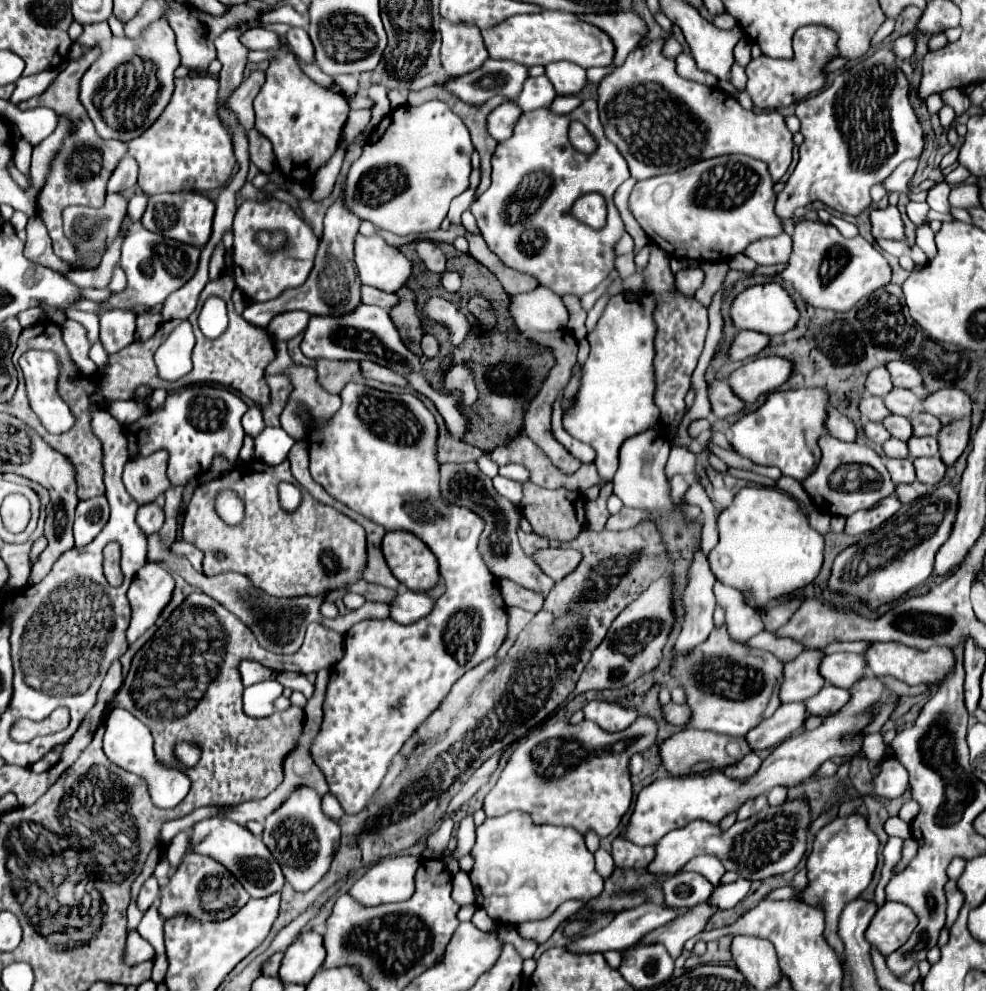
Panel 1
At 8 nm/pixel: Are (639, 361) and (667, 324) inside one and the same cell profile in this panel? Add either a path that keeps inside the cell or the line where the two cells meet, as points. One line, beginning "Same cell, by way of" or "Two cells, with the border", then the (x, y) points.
Two cells, with the border (645, 291), (657, 299), (657, 309), (654, 313), (655, 324), (657, 325), (655, 336), (656, 356), (653, 362), (656, 378), (654, 399), (661, 412)

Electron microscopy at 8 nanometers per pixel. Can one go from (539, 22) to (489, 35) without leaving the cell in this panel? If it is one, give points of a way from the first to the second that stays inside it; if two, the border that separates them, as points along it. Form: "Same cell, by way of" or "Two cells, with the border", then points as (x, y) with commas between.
Same cell, by way of (504, 31), (492, 33)

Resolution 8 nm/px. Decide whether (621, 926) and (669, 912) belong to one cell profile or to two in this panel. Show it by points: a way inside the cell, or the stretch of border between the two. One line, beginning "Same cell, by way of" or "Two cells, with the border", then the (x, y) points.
Same cell, by way of (622, 927)

